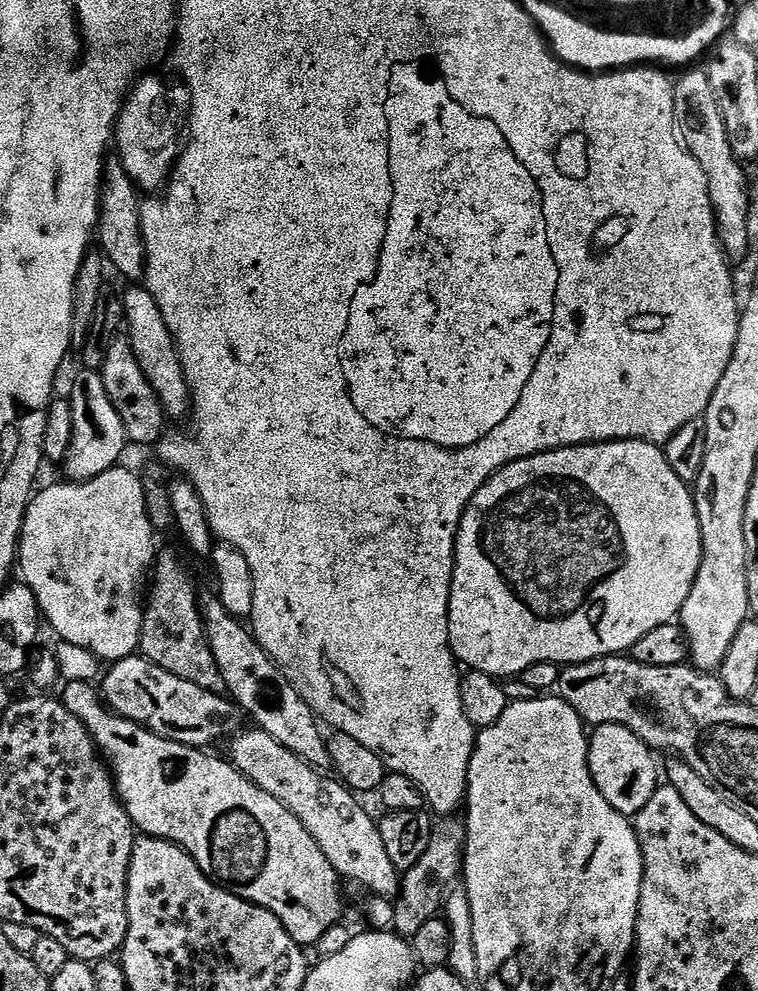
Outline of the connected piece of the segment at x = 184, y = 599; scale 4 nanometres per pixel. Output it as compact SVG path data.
M157 551L143 610L139 655L154 662L154 666L162 666L162 670L170 670L170 674L178 678L186 678L186 682L194 682L194 686L202 686L202 690L220 692L224 683L202 626L198 588L192 585L183 562L174 553Z

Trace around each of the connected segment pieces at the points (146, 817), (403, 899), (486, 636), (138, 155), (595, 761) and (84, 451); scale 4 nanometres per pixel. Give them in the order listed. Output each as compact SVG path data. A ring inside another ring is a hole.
M70 681L63 687L62 703L66 710L70 710L70 714L74 714L74 718L88 727L97 749L114 773L120 803L143 835L171 840L190 854L190 858L208 879L238 898L273 912L298 945L315 945L322 934L326 934L326 930L341 923L341 881L330 862L326 862L326 854L318 850L318 842L306 834L302 822L298 822L298 818L294 818L294 814L290 814L290 810L286 810L278 798L270 798L266 790L254 786L254 782L246 779L225 759L219 760L216 756L207 756L207 751L156 736L142 726L117 716L102 703L97 689L95 692L91 683Z
M456 818L441 819L434 827L431 842L426 852L414 867L401 877L400 892L394 900L395 920L393 929L405 938L414 937L426 924L433 919L436 910L436 892L438 884L451 885L455 877L461 875L463 867L464 825Z
M610 440L599 444L576 444L573 448L552 448L549 452L515 460L496 471L481 486L478 494L470 498L460 519L448 607L448 644L452 647L453 656L465 669L485 672L487 676L497 678L519 677L535 664L571 666L587 664L601 656L627 653L642 634L650 634L650 630L671 624L679 617L703 557L696 497L693 489L684 484L674 470L670 470L663 447L644 440Z
M141 75L124 97L123 107L115 120L114 152L116 148L115 155L137 189L141 193L148 192L144 194L156 194L167 185L182 151L182 133L186 128L186 96L183 91L168 92L167 86L158 77L148 75Z
M598 724L588 736L588 765L594 778L594 786L624 816L634 818L654 798L656 781L656 760L653 749L621 724Z
M80 370L72 380L72 396L67 397L68 405L74 418L74 432L70 434L70 450L64 460L62 471L72 482L83 482L98 478L98 474L115 468L121 463L120 455L128 444L128 435L114 410L114 404L102 386L99 371Z

